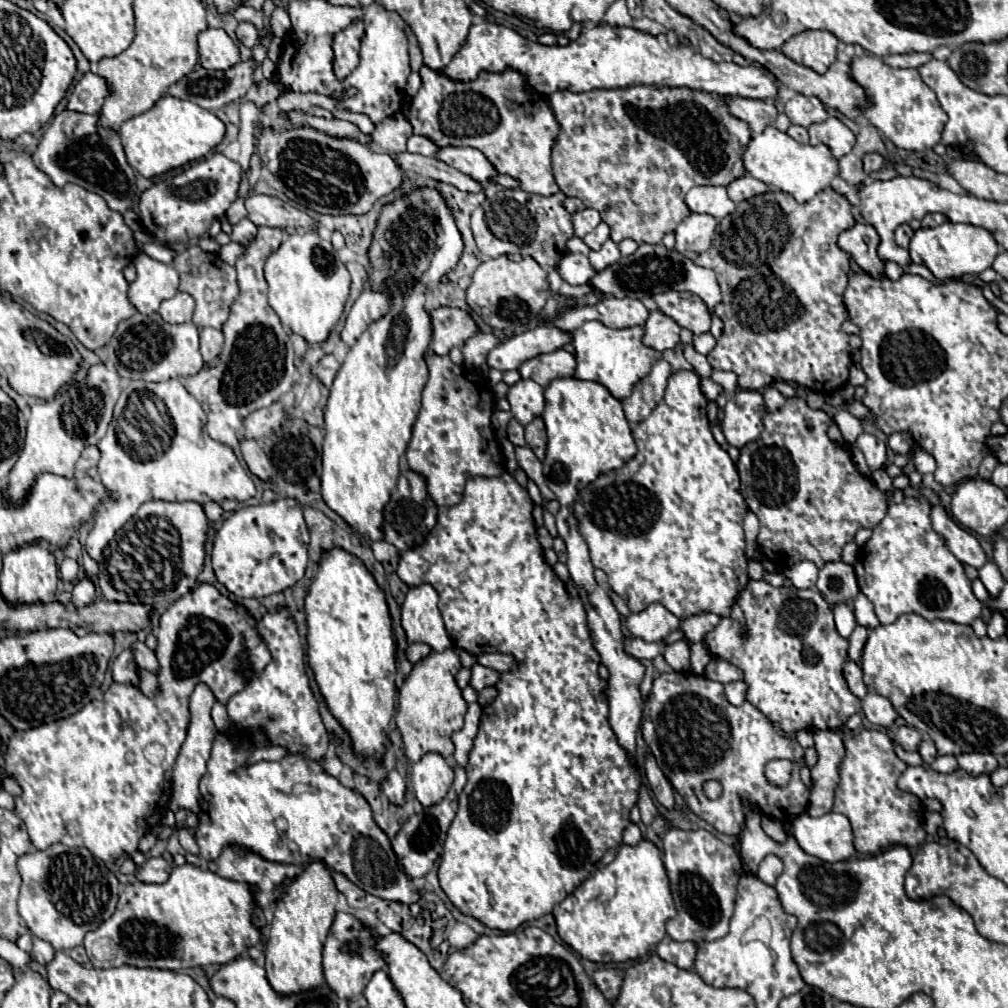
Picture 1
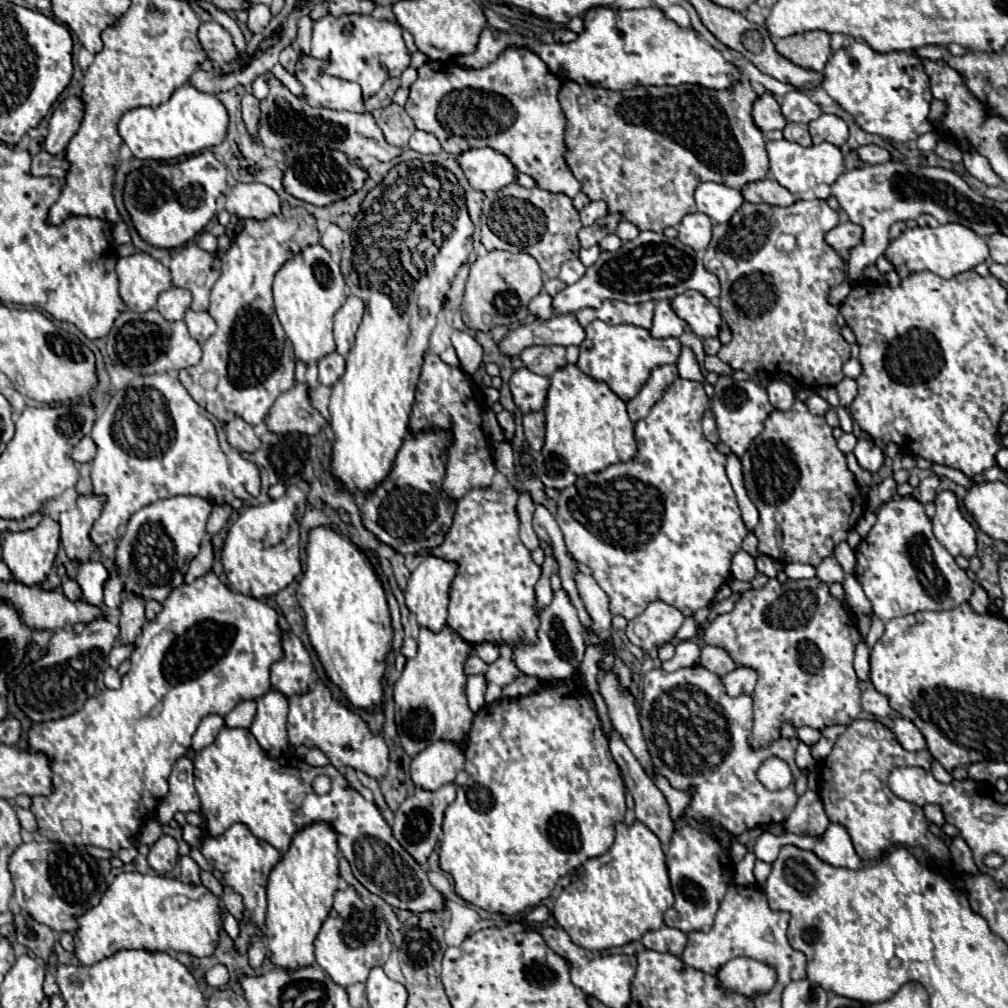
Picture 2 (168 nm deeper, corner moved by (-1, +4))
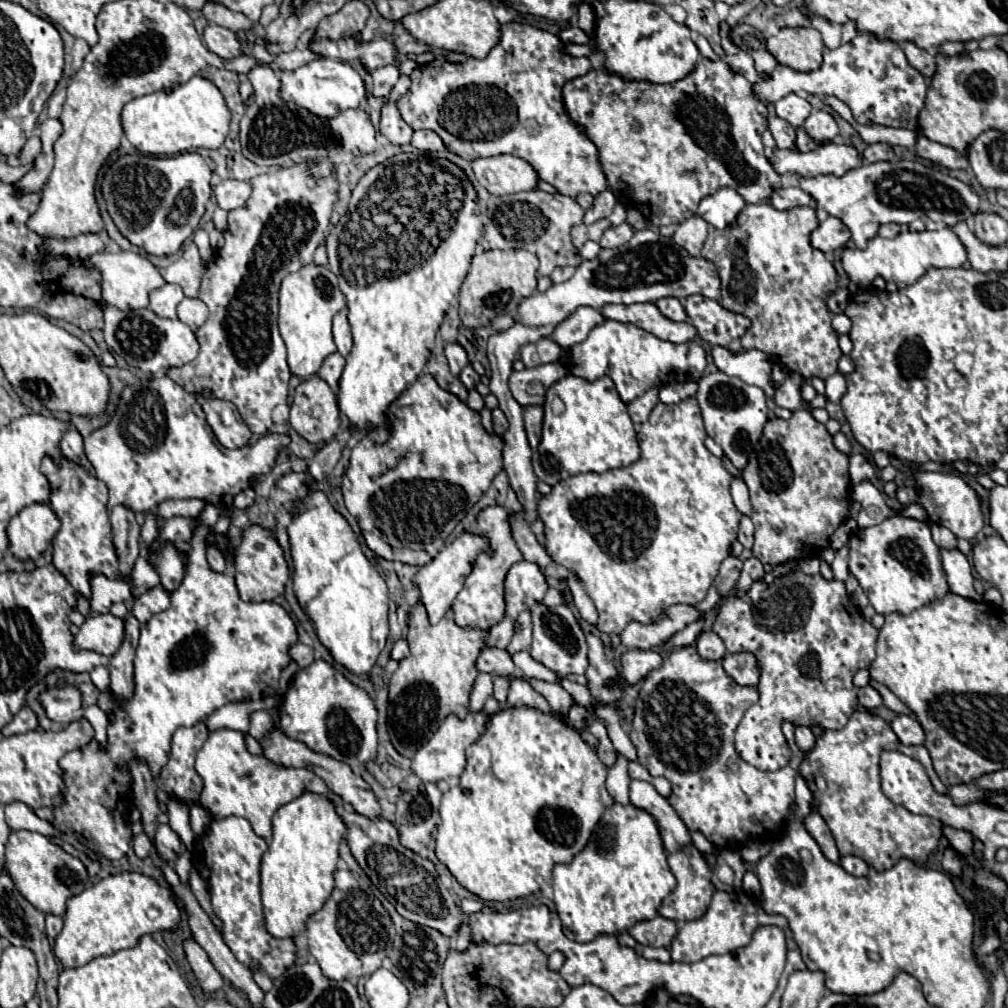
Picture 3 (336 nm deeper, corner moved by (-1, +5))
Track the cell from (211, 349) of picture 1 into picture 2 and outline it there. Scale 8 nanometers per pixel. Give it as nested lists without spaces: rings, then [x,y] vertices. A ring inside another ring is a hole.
[[[187,310],[187,316],[185,316],[185,324],[189,326],[189,332],[191,336],[203,344],[217,328],[215,320],[211,320],[211,316],[207,312],[193,312],[193,310]]]

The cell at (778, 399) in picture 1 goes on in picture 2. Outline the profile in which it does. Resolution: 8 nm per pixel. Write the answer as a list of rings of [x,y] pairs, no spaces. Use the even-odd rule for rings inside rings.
[[[773,380],[767,388],[769,392],[769,402],[777,408],[777,410],[787,410],[791,408],[791,404],[795,402],[795,394],[793,394],[793,388],[785,382],[777,382]]]

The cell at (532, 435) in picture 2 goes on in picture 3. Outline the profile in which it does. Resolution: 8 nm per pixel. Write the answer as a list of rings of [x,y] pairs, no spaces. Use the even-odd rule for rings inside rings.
[[[525,407],[523,419],[525,419],[525,433],[529,439],[529,445],[531,449],[537,449],[541,439],[541,427],[543,427],[543,407]]]

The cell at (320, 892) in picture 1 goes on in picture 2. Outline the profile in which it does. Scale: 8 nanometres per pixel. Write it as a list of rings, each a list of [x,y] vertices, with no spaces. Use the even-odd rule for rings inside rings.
[[[311,824],[309,828],[295,834],[289,852],[283,854],[283,860],[271,870],[267,884],[267,920],[265,920],[265,940],[271,950],[271,962],[283,970],[307,968],[315,962],[315,938],[331,912],[333,894],[337,892],[339,872],[337,872],[337,834],[329,824]]]

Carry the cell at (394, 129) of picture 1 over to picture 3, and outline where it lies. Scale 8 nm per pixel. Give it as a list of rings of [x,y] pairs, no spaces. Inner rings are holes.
[[[387,103],[381,111],[381,123],[379,131],[383,137],[387,137],[393,145],[407,145],[411,141],[413,129],[401,119],[395,103]]]

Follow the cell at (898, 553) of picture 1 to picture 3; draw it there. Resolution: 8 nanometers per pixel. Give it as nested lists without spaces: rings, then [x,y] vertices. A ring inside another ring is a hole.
[[[901,515],[849,535],[849,571],[857,577],[871,605],[881,615],[893,611],[907,615],[949,593],[939,547],[931,539],[929,525]]]

